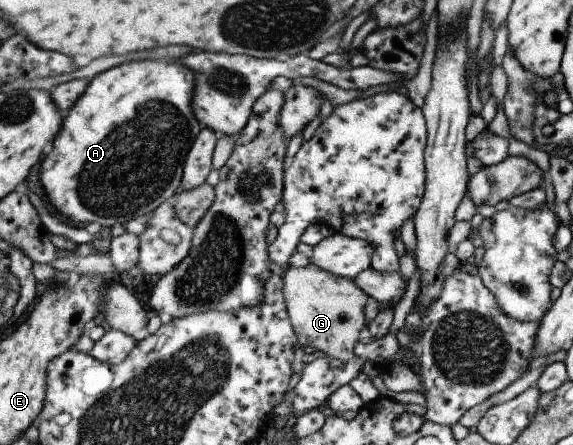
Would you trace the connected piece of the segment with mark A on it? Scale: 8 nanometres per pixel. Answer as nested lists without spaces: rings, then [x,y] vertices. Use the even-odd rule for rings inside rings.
[[[138,60],[130,62],[118,68],[112,68],[96,80],[92,80],[88,90],[80,96],[80,100],[64,115],[65,120],[62,130],[52,142],[51,150],[48,156],[41,162],[39,178],[42,180],[42,188],[51,204],[61,211],[64,217],[74,222],[96,222],[102,227],[111,228],[116,224],[126,224],[140,216],[152,214],[156,208],[160,208],[168,198],[176,195],[183,186],[185,164],[189,157],[189,152],[198,138],[203,125],[196,116],[192,102],[195,99],[196,92],[196,73],[191,68],[186,68],[180,62],[166,62],[166,60]]]

